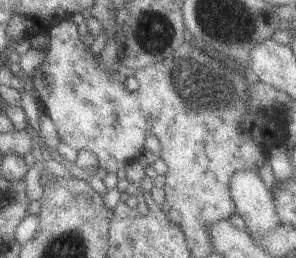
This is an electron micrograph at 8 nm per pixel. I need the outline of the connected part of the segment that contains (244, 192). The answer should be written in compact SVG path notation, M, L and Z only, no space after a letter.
M237 172L231 178L229 189L235 213L242 217L248 234L274 230L280 225L272 191L266 188L258 173Z

